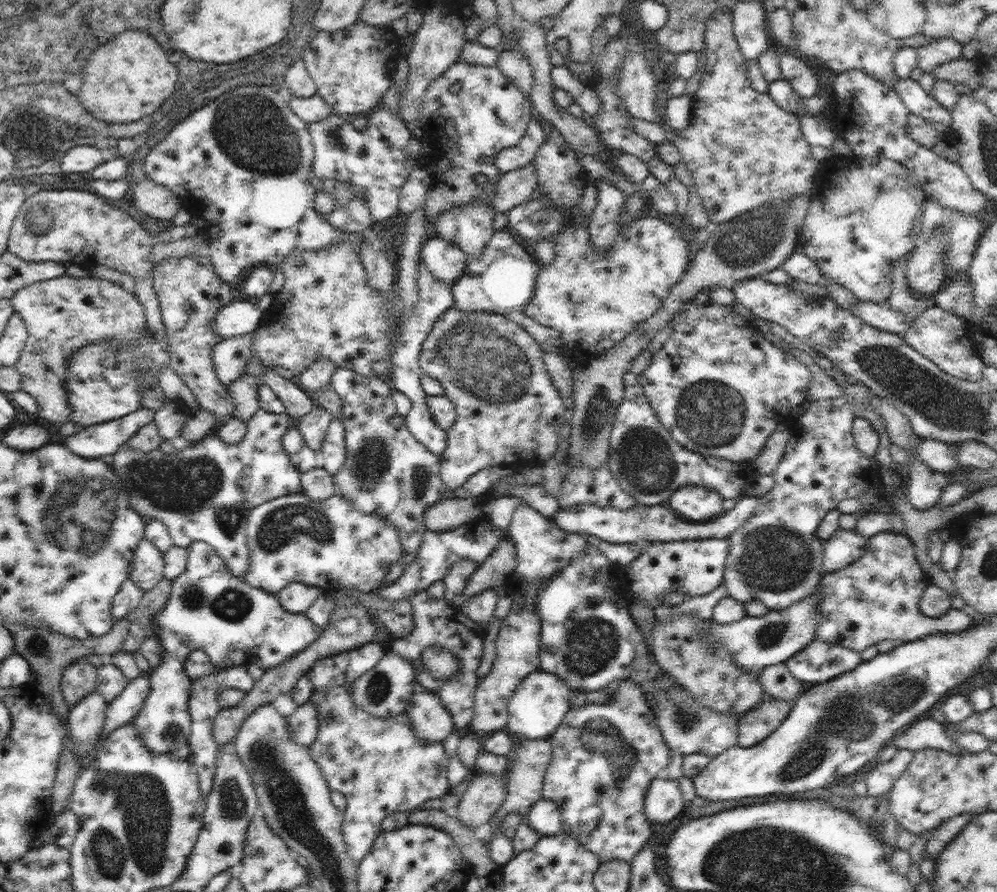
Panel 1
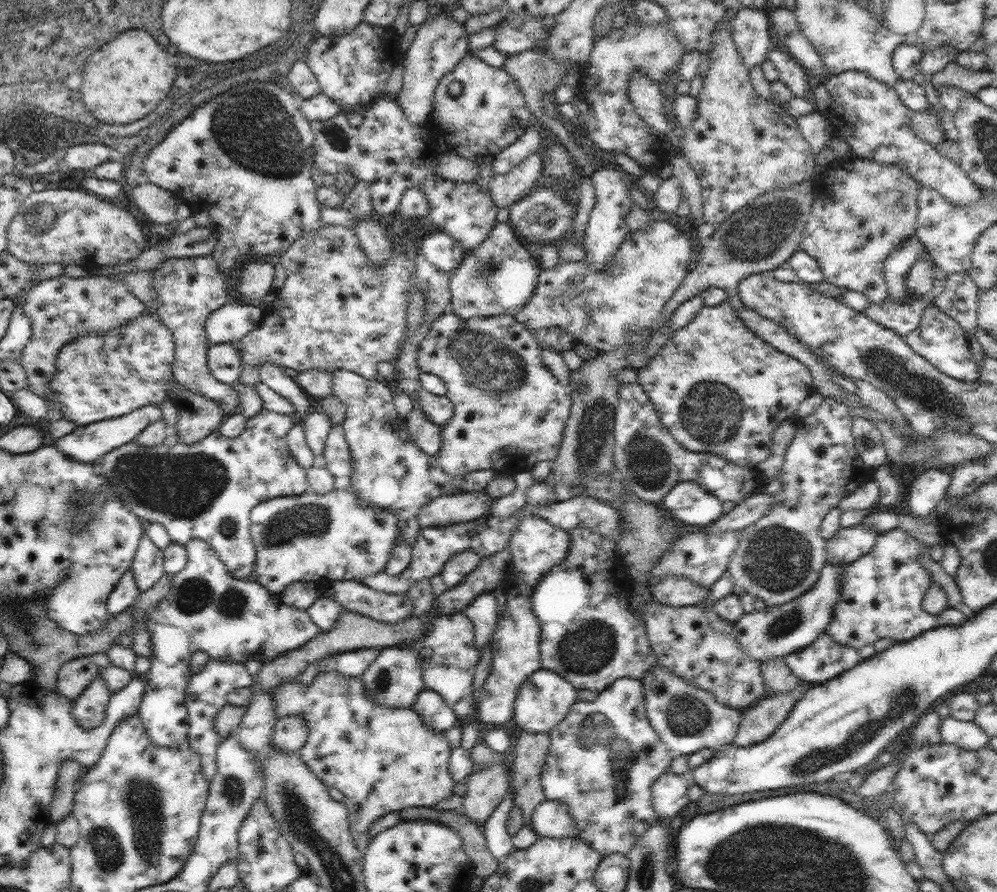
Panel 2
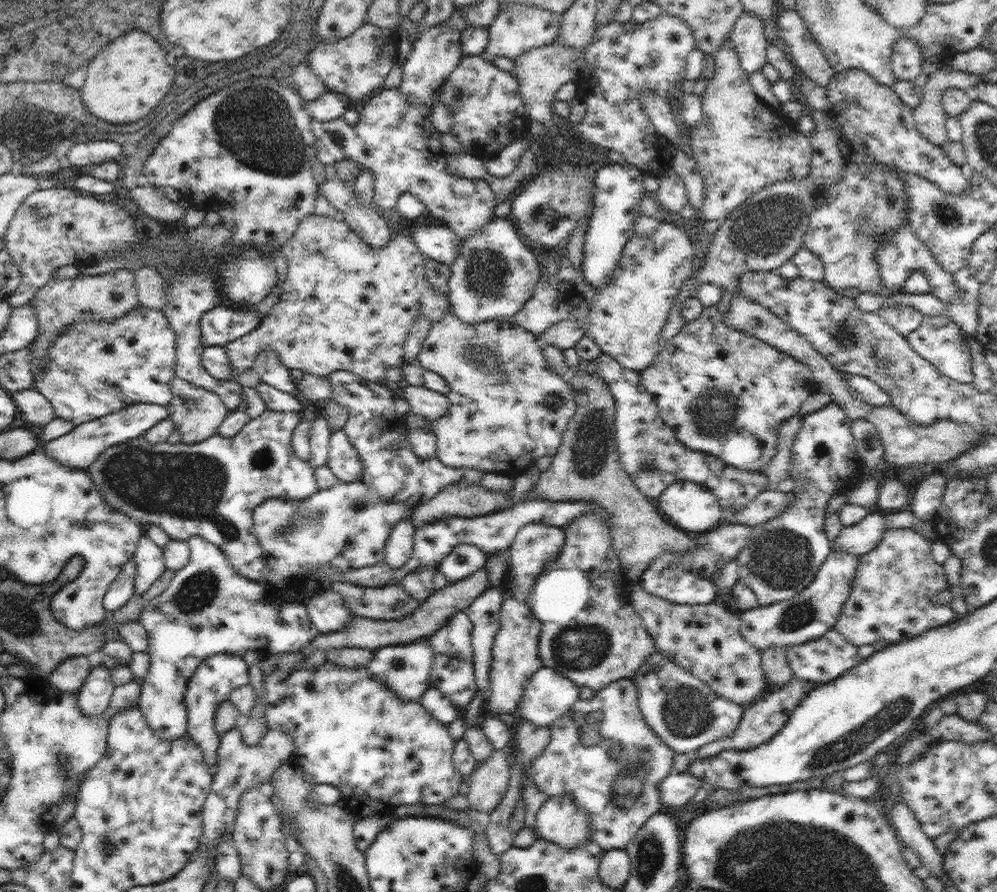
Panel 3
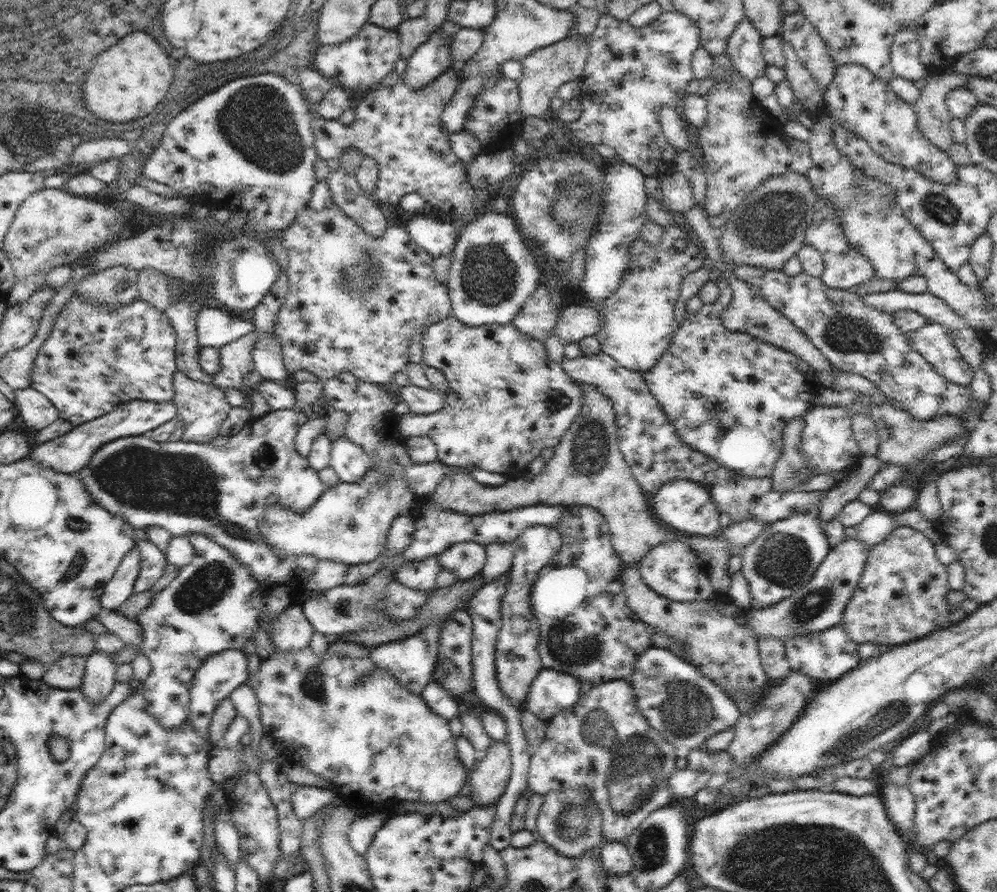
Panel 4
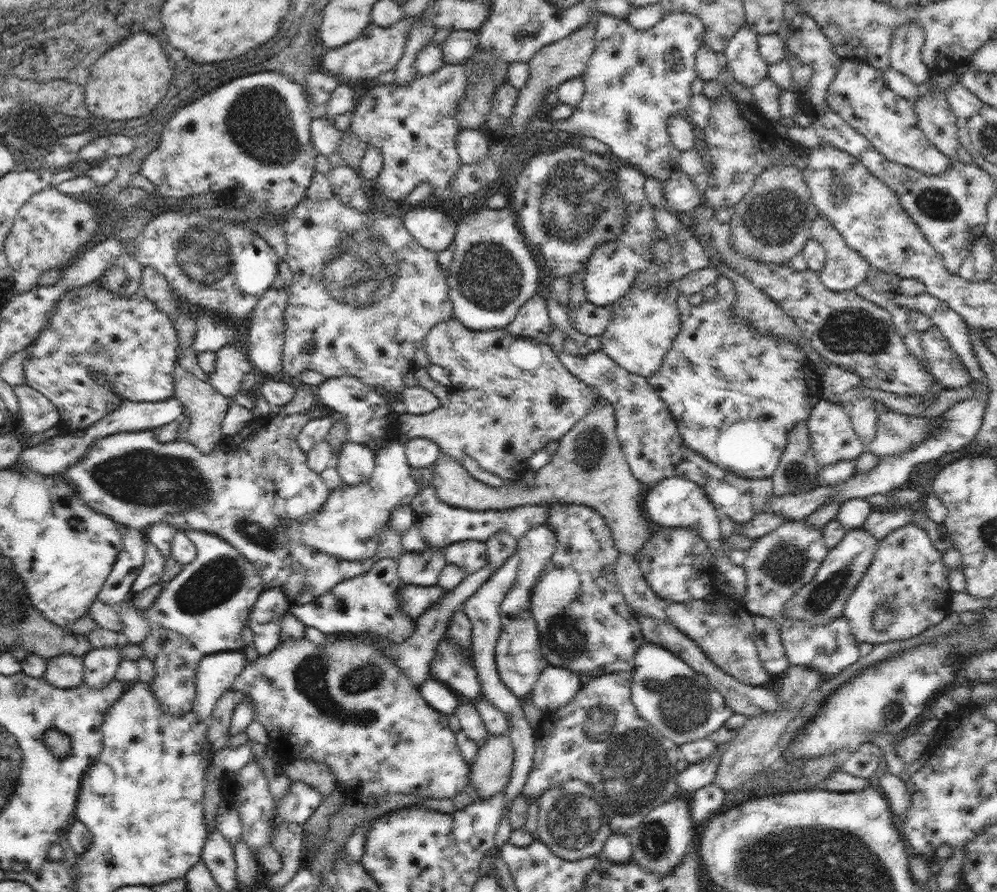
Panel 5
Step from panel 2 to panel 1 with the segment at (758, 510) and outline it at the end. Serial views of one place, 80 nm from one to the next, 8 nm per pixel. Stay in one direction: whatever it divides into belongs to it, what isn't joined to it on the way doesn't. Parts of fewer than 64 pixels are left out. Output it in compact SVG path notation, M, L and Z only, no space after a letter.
M740 496L734 508L729 511L722 511L712 521L694 522L680 518L676 512L665 504L646 507L632 507L628 510L620 510L612 506L599 507L595 504L577 504L565 510L559 511L553 516L554 524L569 533L580 535L594 535L606 542L614 544L633 543L639 540L670 542L680 540L690 540L696 538L727 538L747 518L751 517L759 497Z

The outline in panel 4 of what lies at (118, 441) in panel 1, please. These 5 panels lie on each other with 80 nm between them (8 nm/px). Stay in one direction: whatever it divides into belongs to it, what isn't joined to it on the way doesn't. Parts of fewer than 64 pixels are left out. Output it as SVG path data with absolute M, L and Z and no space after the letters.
M130 400L119 404L114 410L73 427L67 434L58 436L54 440L40 444L34 443L26 457L33 458L43 465L49 466L56 472L75 473L82 470L94 456L99 448L115 438L124 436L138 436L146 432L151 432L158 426L173 420L177 415L177 406L170 402L154 402L149 400Z

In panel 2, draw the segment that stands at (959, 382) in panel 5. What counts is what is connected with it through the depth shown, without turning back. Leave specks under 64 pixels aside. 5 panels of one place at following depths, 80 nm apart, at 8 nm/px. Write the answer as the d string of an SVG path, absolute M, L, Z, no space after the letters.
M936 305L927 306L918 326L904 337L914 352L929 360L940 372L964 382L974 382L980 379L979 364L970 352L968 335L952 317L942 312Z

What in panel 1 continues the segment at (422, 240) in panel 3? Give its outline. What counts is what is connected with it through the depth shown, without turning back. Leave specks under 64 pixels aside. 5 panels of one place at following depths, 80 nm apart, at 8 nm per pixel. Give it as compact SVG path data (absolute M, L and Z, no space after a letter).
M441 236L428 237L421 244L421 262L436 277L436 281L448 286L454 285L464 275L469 260L468 253Z

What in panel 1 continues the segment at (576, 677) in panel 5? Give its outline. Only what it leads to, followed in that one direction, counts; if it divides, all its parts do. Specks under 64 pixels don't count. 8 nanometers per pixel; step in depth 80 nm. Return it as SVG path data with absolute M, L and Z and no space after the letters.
M542 670L532 671L510 698L505 729L510 735L514 734L520 739L549 737L570 710L572 692L574 691L558 675Z

